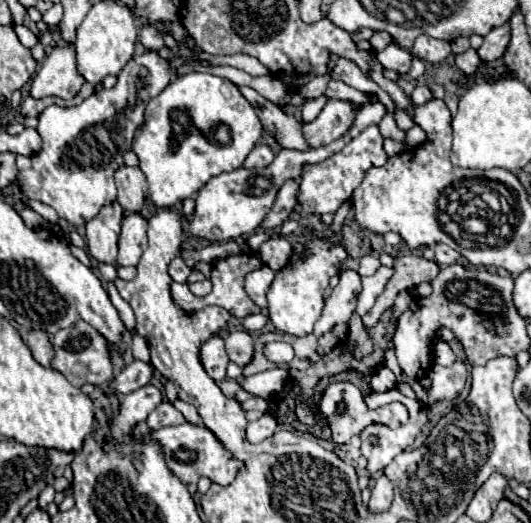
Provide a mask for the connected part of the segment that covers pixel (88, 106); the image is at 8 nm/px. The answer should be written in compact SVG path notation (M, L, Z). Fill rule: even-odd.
M145 52L143 56L135 56L127 62L115 88L99 88L85 102L73 108L45 108L37 126L37 132L41 128L43 150L35 156L16 156L19 168L17 184L21 186L21 192L31 200L41 200L43 204L53 206L59 216L71 224L85 224L95 218L103 206L115 202L117 190L113 174L119 166L123 166L123 152L131 150L133 134L143 124L145 100L137 96L133 86L149 86L151 100L167 86L167 72L169 68L165 60L161 60L155 52ZM131 74L135 74L135 82ZM99 124L109 124L115 150L109 150L97 138L91 138L93 128Z

